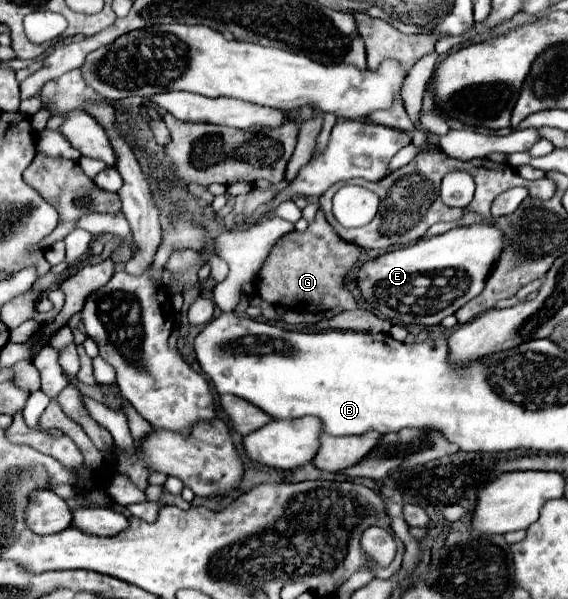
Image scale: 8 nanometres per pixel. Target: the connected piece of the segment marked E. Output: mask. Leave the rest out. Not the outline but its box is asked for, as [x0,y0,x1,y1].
[356,223,502,327]

